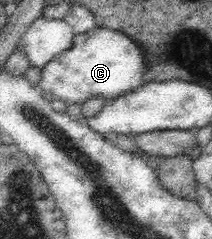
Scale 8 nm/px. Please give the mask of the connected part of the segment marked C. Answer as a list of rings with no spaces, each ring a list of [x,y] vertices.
[[[97,27],[89,31],[75,34],[73,45],[53,58],[43,69],[40,69],[41,79],[38,84],[43,91],[49,91],[53,98],[62,99],[67,105],[77,103],[81,105],[91,98],[101,98],[105,102],[132,94],[140,90],[145,83],[153,82],[152,63],[149,62],[149,51],[135,38],[125,32],[112,30],[106,27]]]

